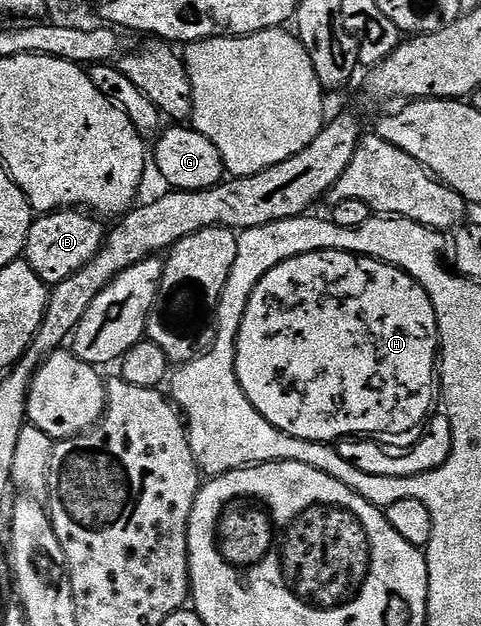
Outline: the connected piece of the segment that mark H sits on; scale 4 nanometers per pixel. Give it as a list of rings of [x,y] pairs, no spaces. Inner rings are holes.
[[[321,249],[315,253],[282,261],[268,275],[256,283],[250,293],[248,307],[244,311],[244,319],[240,323],[238,342],[236,343],[236,375],[244,395],[280,431],[290,437],[304,441],[334,443],[339,439],[348,439],[357,435],[376,435],[372,433],[396,433],[400,426],[408,421],[425,422],[431,416],[430,404],[436,401],[436,358],[439,356],[438,320],[432,307],[432,299],[428,299],[428,291],[412,279],[402,269],[390,265],[386,261],[377,261],[374,257],[359,257],[357,253],[345,253],[335,249]]]

